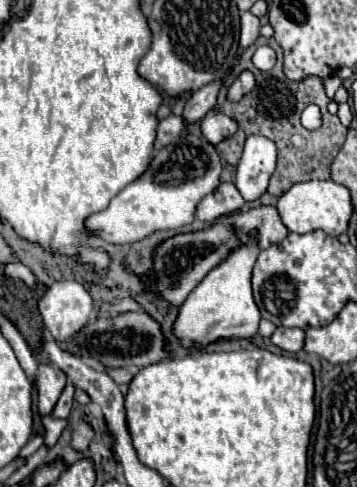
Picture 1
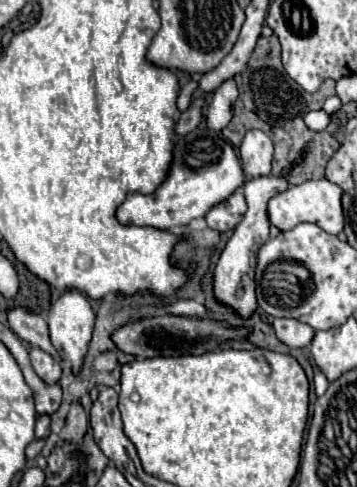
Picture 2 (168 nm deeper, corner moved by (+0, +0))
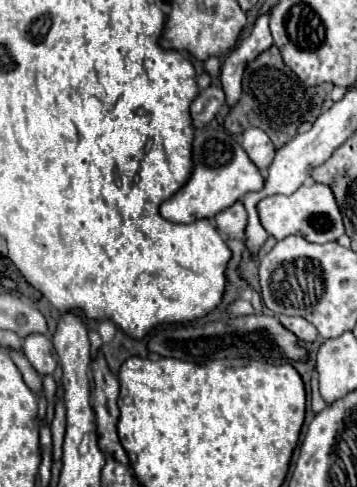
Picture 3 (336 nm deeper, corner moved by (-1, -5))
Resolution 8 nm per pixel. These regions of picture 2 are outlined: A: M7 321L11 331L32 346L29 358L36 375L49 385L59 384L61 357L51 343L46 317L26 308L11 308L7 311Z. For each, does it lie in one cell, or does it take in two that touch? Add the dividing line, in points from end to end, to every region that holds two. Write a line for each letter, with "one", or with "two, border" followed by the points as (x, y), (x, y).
A: two, border (32, 347), (37, 346), (41, 348), (59, 361)

